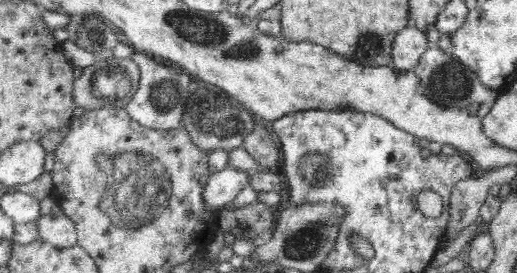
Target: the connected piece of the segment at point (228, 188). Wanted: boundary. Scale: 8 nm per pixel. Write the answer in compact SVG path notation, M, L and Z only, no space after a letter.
M226 166L208 177L202 191L202 203L207 210L217 212L230 205L246 186L247 176Z

